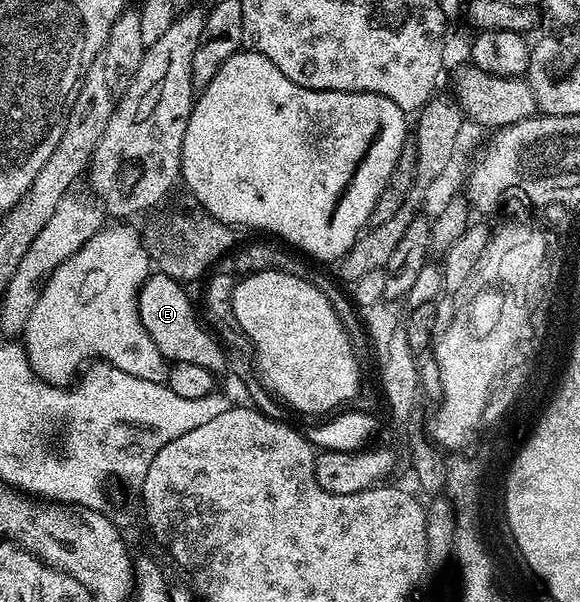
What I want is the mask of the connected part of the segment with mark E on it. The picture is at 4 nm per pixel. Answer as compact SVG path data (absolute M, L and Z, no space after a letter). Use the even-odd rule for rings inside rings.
M156 271L149 275L140 288L142 327L150 331L150 339L154 339L158 351L169 362L198 363L198 367L206 367L213 375L220 375L224 369L224 349L219 345L221 342L206 328L205 322L196 318L196 309L184 289L187 288L181 282L167 277L165 273Z

